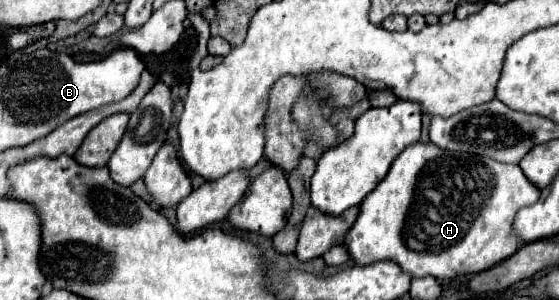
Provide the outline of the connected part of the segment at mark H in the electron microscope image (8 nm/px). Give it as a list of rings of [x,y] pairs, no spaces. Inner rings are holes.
[[[417,141],[393,161],[387,177],[363,199],[345,245],[357,265],[395,261],[411,277],[431,275],[445,281],[479,273],[517,251],[511,223],[519,209],[537,199],[539,189],[527,183],[517,165]]]

